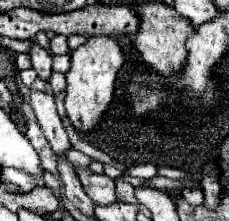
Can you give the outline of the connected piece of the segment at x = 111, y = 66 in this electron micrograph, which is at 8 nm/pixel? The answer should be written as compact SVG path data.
M88 38L88 42L80 48L76 48L70 56L70 72L66 74L68 88L66 88L66 114L72 122L72 126L82 132L90 134L100 128L100 122L114 98L114 84L116 76L124 64L124 56L114 42L114 38Z

